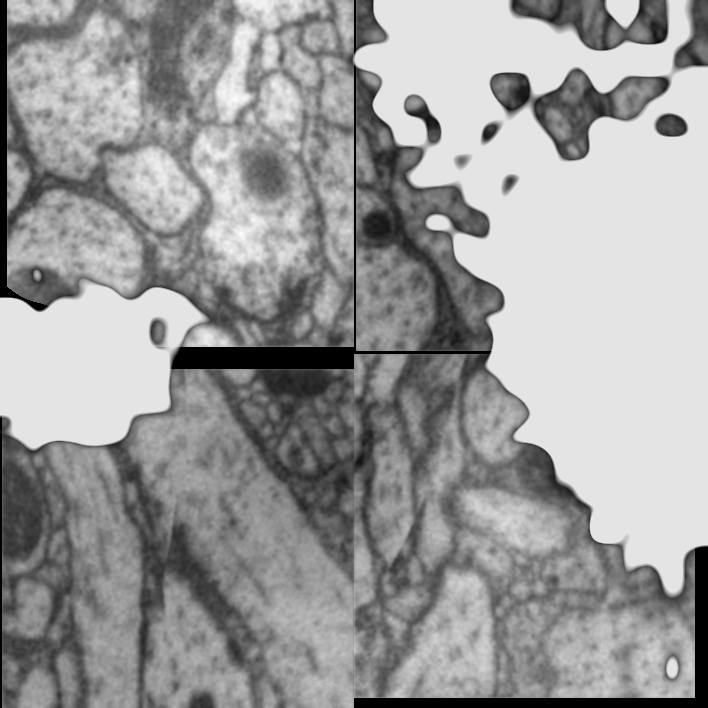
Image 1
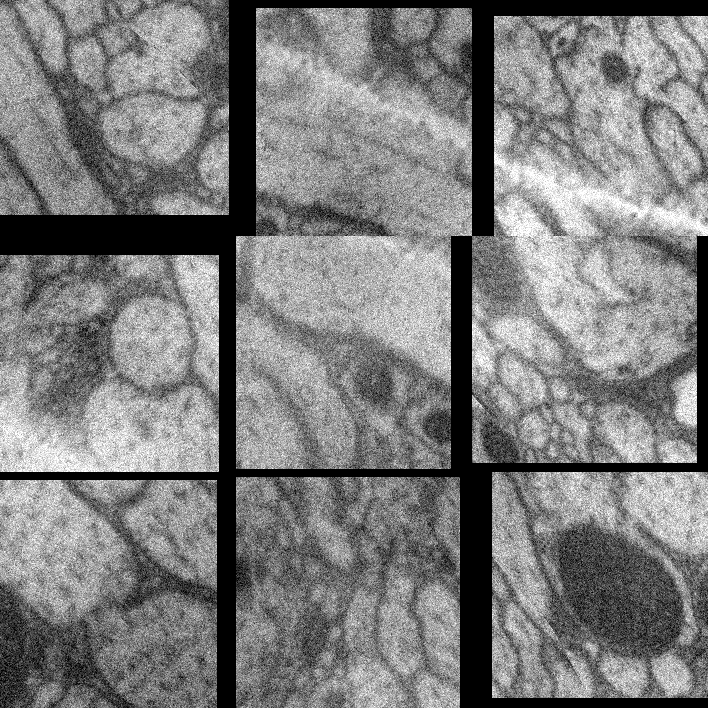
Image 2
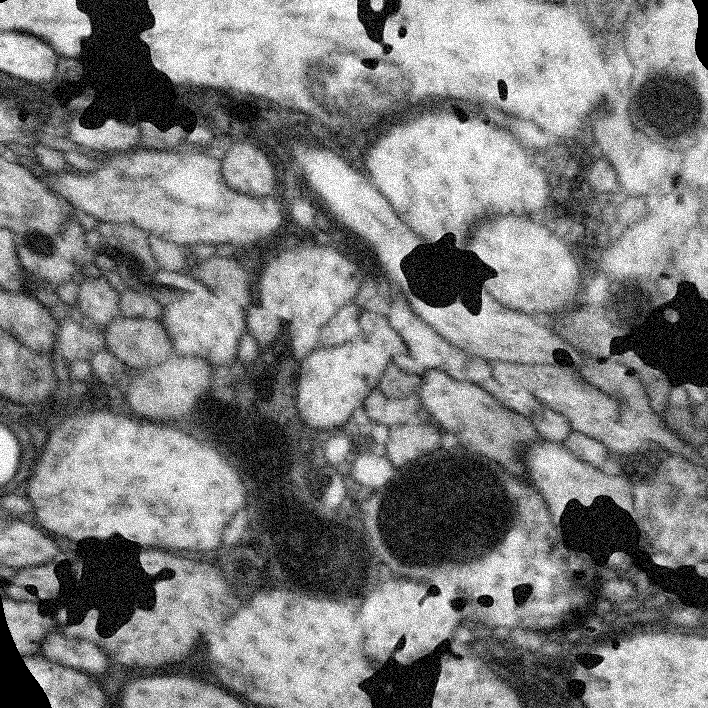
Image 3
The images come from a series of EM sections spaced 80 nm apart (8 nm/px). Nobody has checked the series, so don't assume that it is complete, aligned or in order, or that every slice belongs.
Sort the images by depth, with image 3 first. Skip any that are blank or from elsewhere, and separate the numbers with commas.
3, 2, 1

